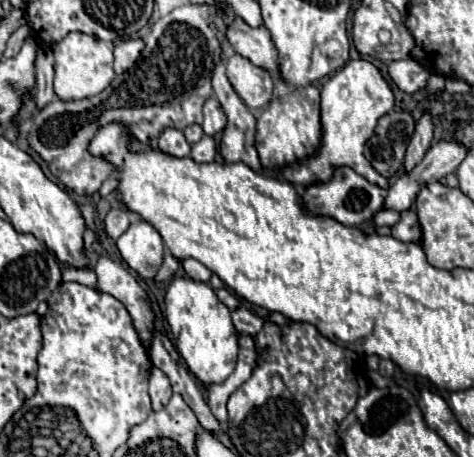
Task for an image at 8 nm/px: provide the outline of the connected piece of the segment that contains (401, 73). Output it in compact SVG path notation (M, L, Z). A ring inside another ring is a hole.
M409 57L409 59L401 59L401 61L393 61L389 65L389 75L401 91L413 93L427 85L431 71L427 67L423 67L423 63Z

